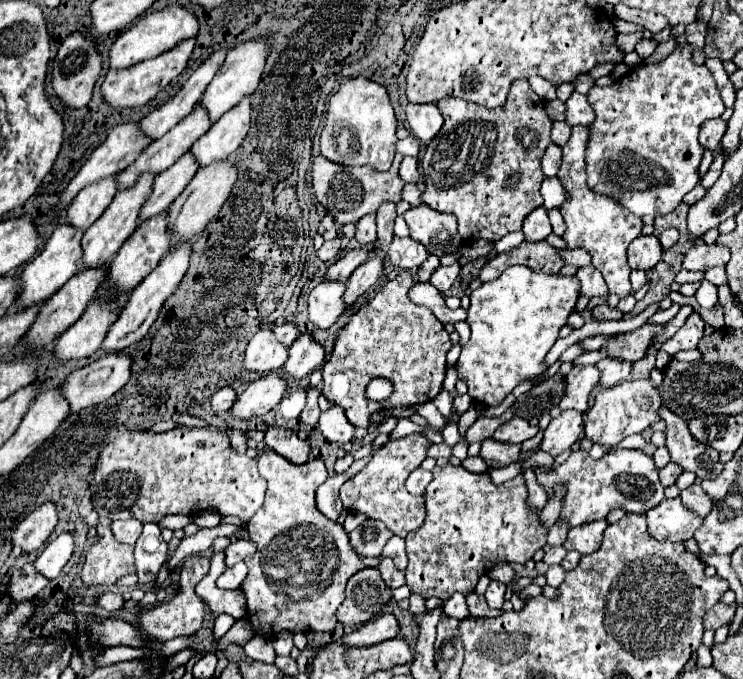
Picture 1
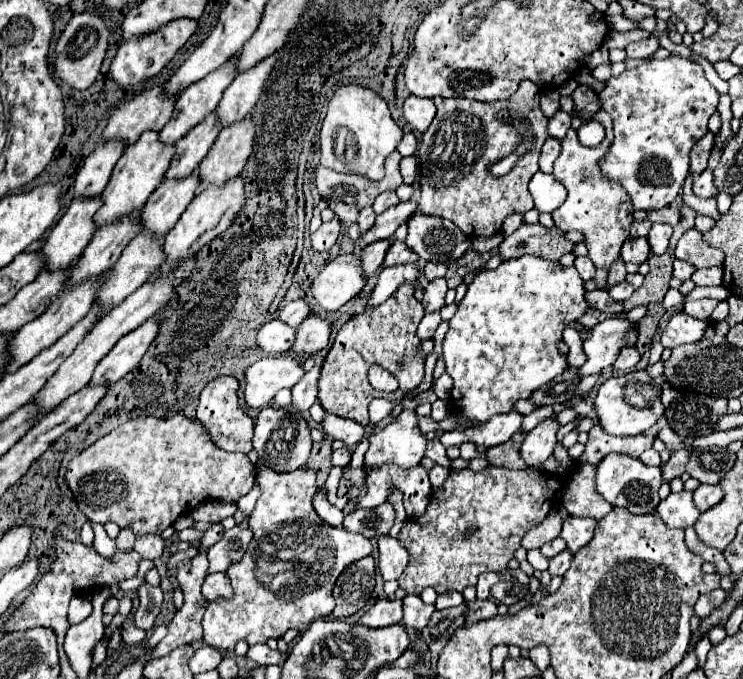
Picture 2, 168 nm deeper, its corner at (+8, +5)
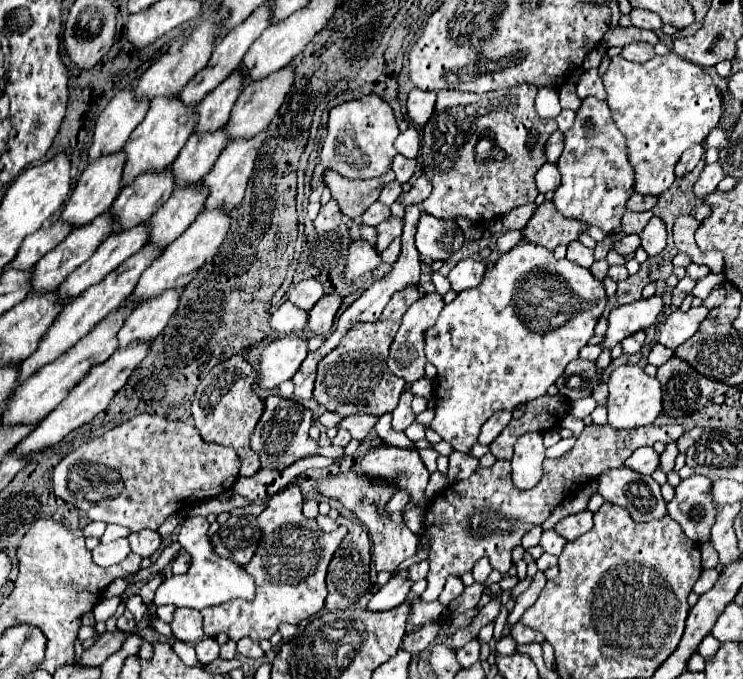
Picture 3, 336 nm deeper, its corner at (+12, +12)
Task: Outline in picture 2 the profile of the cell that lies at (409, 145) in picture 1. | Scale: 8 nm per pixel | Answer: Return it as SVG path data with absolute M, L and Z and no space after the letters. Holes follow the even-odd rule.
M406 133L406 135L402 137L400 145L398 145L398 153L400 153L402 157L408 157L408 155L414 155L416 149L418 149L418 139L416 139L416 135L414 135L414 133Z

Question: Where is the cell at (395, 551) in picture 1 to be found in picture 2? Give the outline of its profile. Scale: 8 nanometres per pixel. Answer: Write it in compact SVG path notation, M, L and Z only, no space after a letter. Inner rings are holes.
M258 463L258 485L262 489L262 495L256 503L256 509L250 513L250 519L248 519L248 525L250 529L254 531L254 537L252 537L252 543L248 545L248 555L244 555L244 559L240 563L234 563L230 569L228 569L228 577L232 581L232 589L234 589L234 599L220 599L220 603L210 603L206 605L206 613L204 613L204 619L202 619L202 625L206 627L206 645L210 647L216 647L216 649L224 649L224 651L230 651L234 649L234 645L244 639L248 645L256 645L256 643L266 643L268 639L278 639L284 635L284 631L288 629L298 629L298 631L304 631L312 621L316 619L324 619L332 613L334 609L334 597L332 597L332 587L334 587L334 581L338 579L338 575L344 571L344 567L352 565L356 559L362 559L364 555L370 555L372 553L372 543L370 539L362 537L360 533L352 533L352 531L344 531L342 527L328 527L328 523L324 523L314 507L312 507L312 497L316 493L316 473L312 469L296 469L288 475L276 475L276 471L264 471L264 467L260 467Z

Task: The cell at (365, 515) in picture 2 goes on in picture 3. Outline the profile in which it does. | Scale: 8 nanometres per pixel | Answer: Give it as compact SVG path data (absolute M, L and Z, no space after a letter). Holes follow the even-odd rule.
M396 492L390 500L388 500L388 504L384 506L384 510L388 512L388 514L392 514L392 512L400 512L406 504L408 504L408 494L406 492Z

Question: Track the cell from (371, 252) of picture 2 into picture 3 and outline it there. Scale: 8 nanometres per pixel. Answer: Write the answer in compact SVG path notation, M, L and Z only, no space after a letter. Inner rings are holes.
M390 216L388 220L384 220L382 224L376 226L376 232L378 232L378 236L376 236L374 248L376 248L376 252L380 254L380 252L384 252L384 248L390 246L390 242L392 242L394 238L398 238L398 236L402 234L402 220Z

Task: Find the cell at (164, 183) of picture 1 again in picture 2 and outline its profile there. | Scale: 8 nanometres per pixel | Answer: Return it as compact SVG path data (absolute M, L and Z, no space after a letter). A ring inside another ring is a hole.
M212 111L210 115L206 115L202 123L198 123L180 141L176 141L176 155L166 171L166 179L172 179L172 177L178 179L178 177L190 175L190 171L194 171L200 165L200 159L206 157L218 133L220 133L218 115L216 111Z

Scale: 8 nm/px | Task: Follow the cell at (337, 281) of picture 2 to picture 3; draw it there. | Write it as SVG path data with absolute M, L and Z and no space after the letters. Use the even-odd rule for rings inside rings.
M356 240L356 242L352 242L352 246L348 250L348 258L346 258L346 268L342 272L342 280L350 284L358 276L374 270L378 264L380 264L380 256L376 254L374 246L364 242L364 240Z

